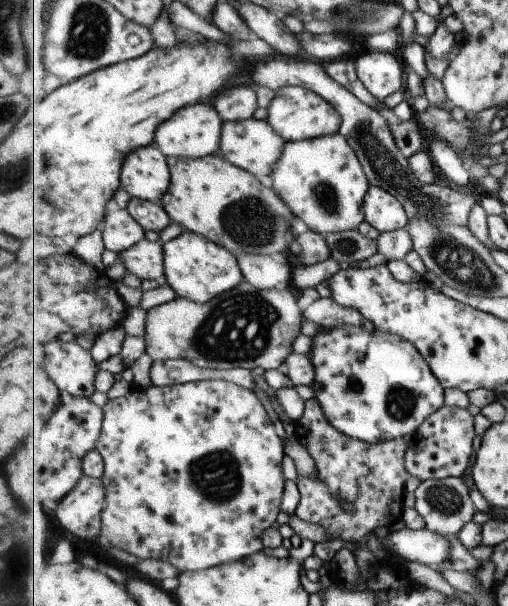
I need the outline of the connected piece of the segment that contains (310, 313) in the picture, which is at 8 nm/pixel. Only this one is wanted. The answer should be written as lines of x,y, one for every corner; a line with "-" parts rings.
320,297
313,305
309,305
303,311
304,319
311,321
323,328
329,327
345,327
345,325
353,325
353,327
361,327
363,325
363,315
353,309
353,307
343,307
339,301
334,298

